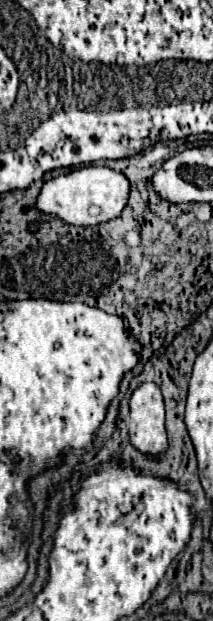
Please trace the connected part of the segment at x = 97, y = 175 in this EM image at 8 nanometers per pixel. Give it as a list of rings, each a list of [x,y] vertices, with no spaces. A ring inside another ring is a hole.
[[[82,166],[70,174],[48,180],[42,186],[36,208],[44,214],[56,214],[72,226],[86,226],[86,222],[88,226],[96,226],[118,218],[128,204],[128,194],[130,180],[122,172],[116,172],[108,166]]]

